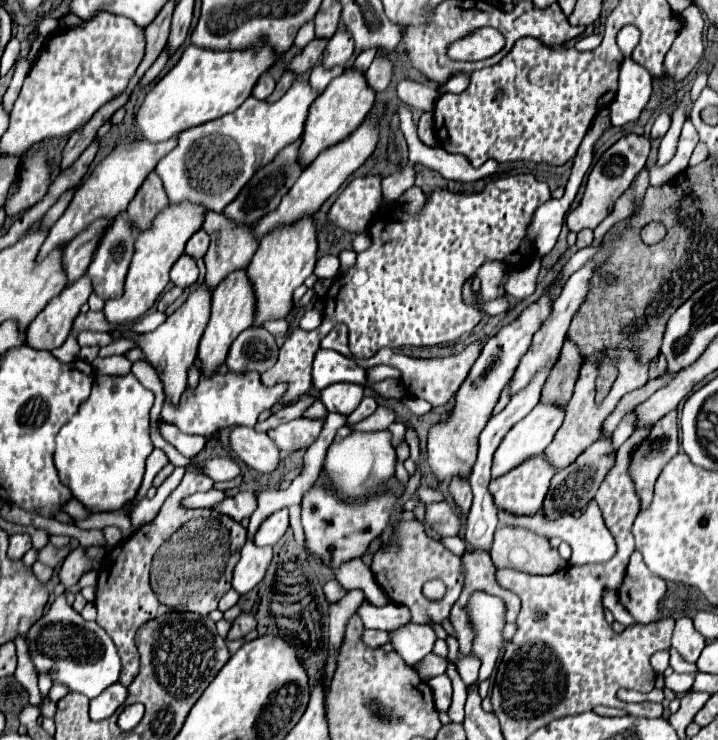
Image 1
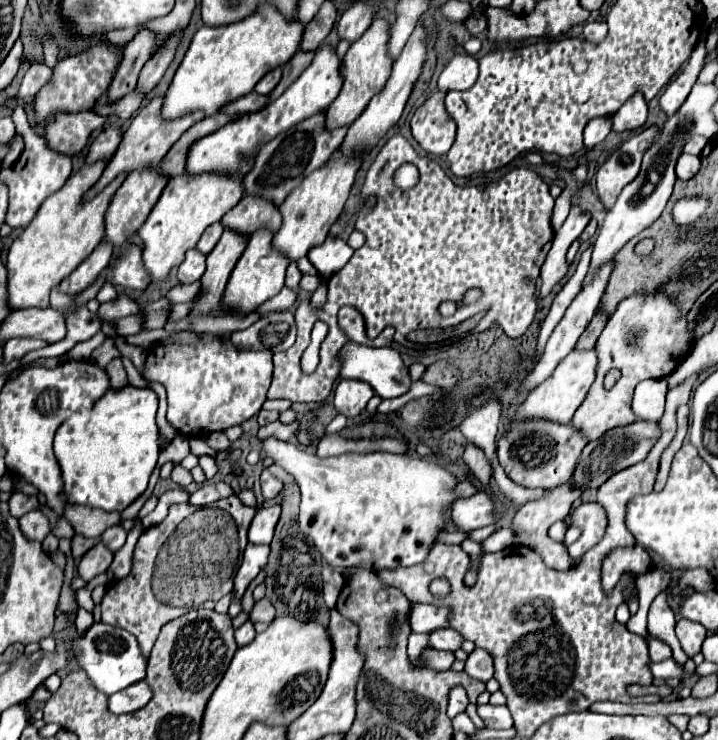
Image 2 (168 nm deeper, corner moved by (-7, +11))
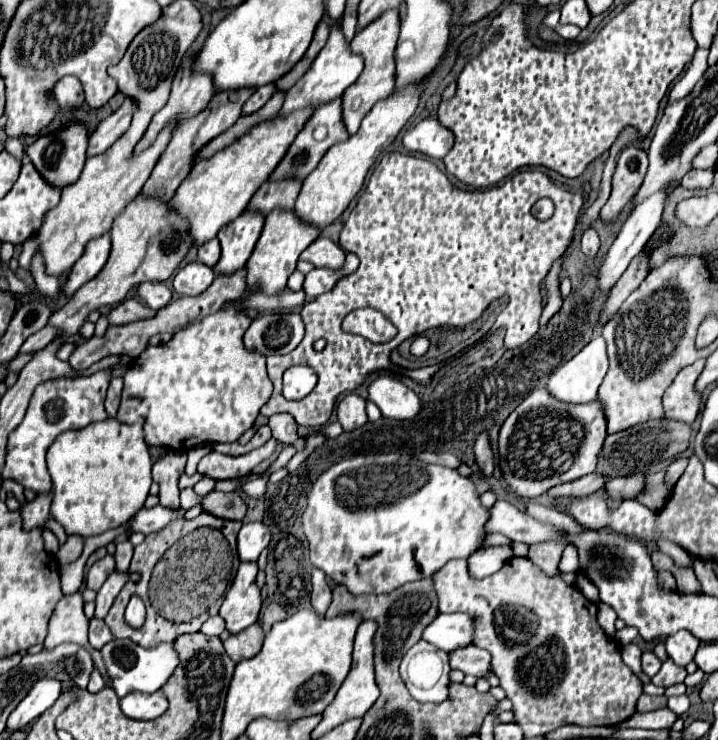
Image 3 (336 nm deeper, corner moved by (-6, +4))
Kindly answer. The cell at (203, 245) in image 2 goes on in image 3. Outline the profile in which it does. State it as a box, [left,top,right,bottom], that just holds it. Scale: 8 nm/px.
[197,238,221,266]

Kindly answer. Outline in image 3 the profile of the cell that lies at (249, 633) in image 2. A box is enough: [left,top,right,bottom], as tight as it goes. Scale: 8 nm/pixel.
[223,624,263,662]

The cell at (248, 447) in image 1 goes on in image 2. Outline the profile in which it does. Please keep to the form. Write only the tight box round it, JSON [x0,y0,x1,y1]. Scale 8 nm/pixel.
[262,439,458,569]

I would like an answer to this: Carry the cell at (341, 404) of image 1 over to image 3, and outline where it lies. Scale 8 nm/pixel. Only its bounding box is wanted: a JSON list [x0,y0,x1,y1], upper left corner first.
[337,392,367,430]

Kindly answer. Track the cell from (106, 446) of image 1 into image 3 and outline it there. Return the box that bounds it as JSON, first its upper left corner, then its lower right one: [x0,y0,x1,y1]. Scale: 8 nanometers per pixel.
[47,418,153,538]

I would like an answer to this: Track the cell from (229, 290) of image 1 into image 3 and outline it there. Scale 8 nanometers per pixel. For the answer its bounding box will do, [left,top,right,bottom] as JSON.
[245,210,319,294]

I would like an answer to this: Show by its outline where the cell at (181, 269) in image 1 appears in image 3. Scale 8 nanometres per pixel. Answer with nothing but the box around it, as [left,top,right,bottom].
[173,262,215,296]

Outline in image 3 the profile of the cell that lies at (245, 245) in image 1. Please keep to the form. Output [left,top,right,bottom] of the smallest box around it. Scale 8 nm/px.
[245,180,301,216]

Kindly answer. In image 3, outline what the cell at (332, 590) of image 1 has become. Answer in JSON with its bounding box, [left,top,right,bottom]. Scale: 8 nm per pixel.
[311,568,333,616]

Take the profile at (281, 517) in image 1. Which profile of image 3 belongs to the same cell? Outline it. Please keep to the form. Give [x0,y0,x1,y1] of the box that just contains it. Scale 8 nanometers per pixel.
[237,522,271,562]

